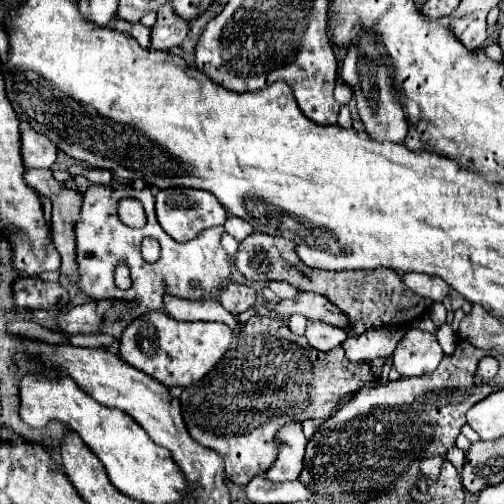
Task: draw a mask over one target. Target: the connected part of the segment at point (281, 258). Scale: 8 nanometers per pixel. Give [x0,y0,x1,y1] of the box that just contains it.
[234,233,432,337]

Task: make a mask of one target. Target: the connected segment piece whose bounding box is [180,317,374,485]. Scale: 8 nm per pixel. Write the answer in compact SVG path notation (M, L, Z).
M250 319L248 325L234 337L228 353L216 367L216 375L210 371L198 383L186 387L180 395L182 417L188 427L188 433L200 445L216 451L224 459L224 471L230 481L236 485L248 483L252 477L270 469L276 459L276 429L284 425L284 417L292 417L294 421L312 419L328 419L334 415L338 403L354 393L360 385L372 381L372 369L368 365L352 363L346 359L344 349L336 347L328 353L316 351L308 345L306 337L294 335L288 325L278 319Z

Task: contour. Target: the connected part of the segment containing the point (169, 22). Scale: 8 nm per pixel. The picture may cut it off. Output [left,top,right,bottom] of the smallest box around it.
[152,1,188,49]

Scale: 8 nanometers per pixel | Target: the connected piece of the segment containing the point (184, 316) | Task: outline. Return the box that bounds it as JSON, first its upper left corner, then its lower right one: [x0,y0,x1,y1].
[164,295,240,331]

